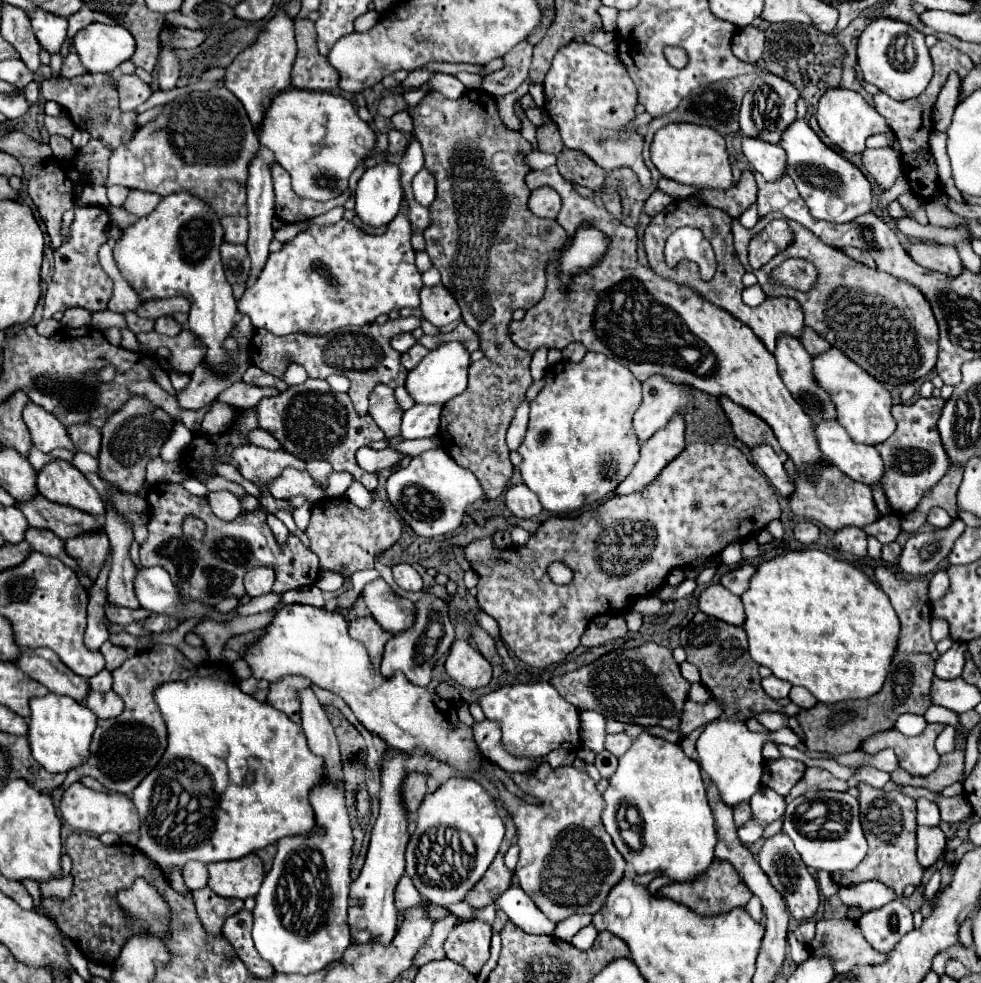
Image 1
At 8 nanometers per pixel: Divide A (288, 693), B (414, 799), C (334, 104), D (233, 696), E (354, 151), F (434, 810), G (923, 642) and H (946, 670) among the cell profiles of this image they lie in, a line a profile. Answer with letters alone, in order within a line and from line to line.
A
B
C E
D
F
G
H

